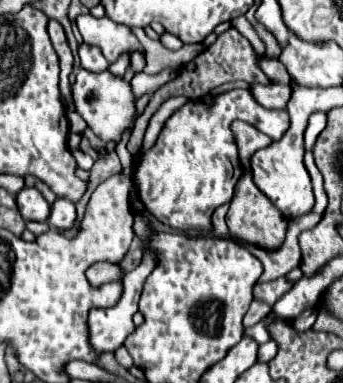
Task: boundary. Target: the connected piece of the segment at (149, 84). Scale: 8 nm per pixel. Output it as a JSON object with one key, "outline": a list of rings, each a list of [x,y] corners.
{"outline":[[[169,68],[154,76],[148,76],[148,74],[134,74],[134,78],[132,78],[134,94],[136,94],[136,98],[140,98],[140,96],[146,94],[146,92],[154,92],[156,88],[160,88],[160,86],[172,80],[175,76],[176,72]]]}

